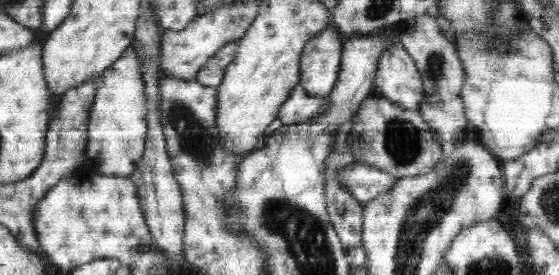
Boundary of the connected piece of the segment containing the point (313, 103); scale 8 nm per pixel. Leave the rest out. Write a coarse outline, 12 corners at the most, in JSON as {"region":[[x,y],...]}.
{"region":[[298,85],[277,117],[287,127],[317,117],[326,98]]}

